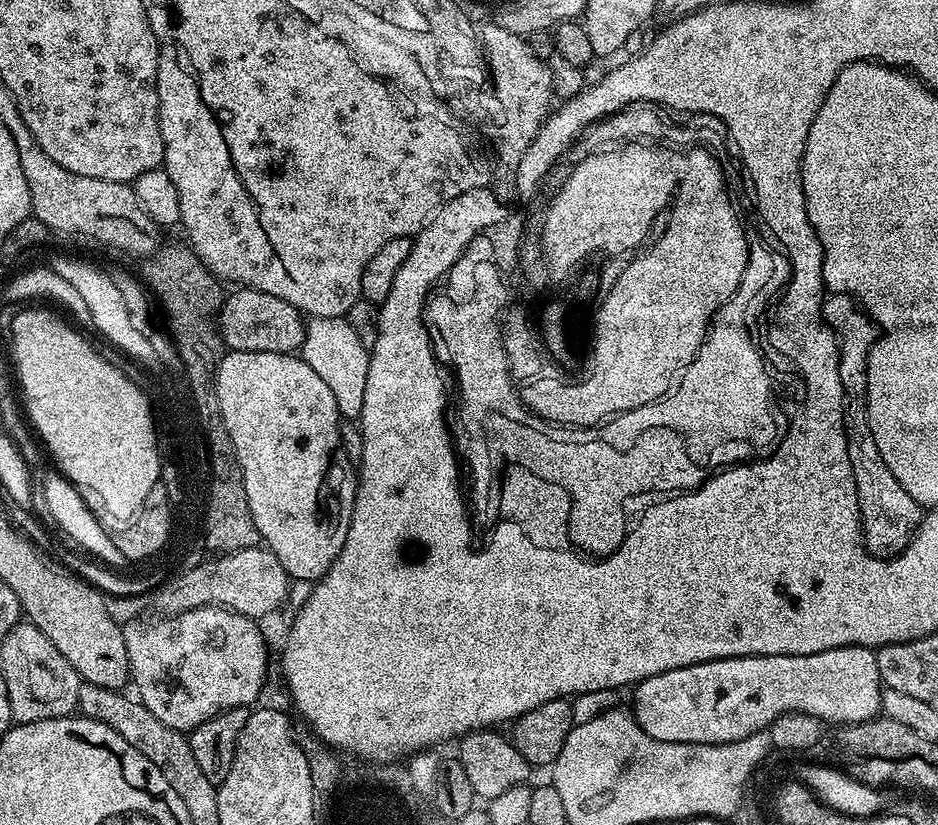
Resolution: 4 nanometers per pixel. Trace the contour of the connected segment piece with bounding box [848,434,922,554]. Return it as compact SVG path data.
M871 434L853 439L849 443L848 457L851 460L852 475L857 482L856 497L859 500L863 539L870 544L872 540L873 546L877 548L875 551L880 554L892 554L908 547L910 533L922 520L920 505L910 498L910 494L906 494L906 490L902 490L894 474L890 474L878 454L878 446L874 446Z

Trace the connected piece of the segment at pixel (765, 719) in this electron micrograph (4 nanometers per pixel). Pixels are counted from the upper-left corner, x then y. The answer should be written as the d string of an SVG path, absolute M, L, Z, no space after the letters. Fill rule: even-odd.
M851 644L818 654L739 656L666 670L666 674L654 674L654 678L646 678L641 684L635 685L631 693L630 711L638 726L642 726L650 738L658 738L658 742L729 744L770 729L776 719L788 712L810 715L819 722L829 720L827 723L832 726L861 724L877 719L881 715L881 691L875 651Z

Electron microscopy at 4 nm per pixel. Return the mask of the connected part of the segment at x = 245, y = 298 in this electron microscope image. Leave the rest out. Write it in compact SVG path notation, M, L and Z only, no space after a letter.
M240 286L232 291L225 295L224 305L218 317L220 336L224 340L225 349L234 352L265 352L266 354L299 353L300 347L304 344L306 320L297 308L290 306L290 302L286 302L272 290L263 292Z

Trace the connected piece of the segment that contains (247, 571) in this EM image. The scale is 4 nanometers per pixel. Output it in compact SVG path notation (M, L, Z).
M263 546L226 554L212 562L200 564L185 572L171 575L151 593L161 617L177 616L195 608L229 608L253 620L263 621L263 616L284 608L290 589L290 577L282 562Z

